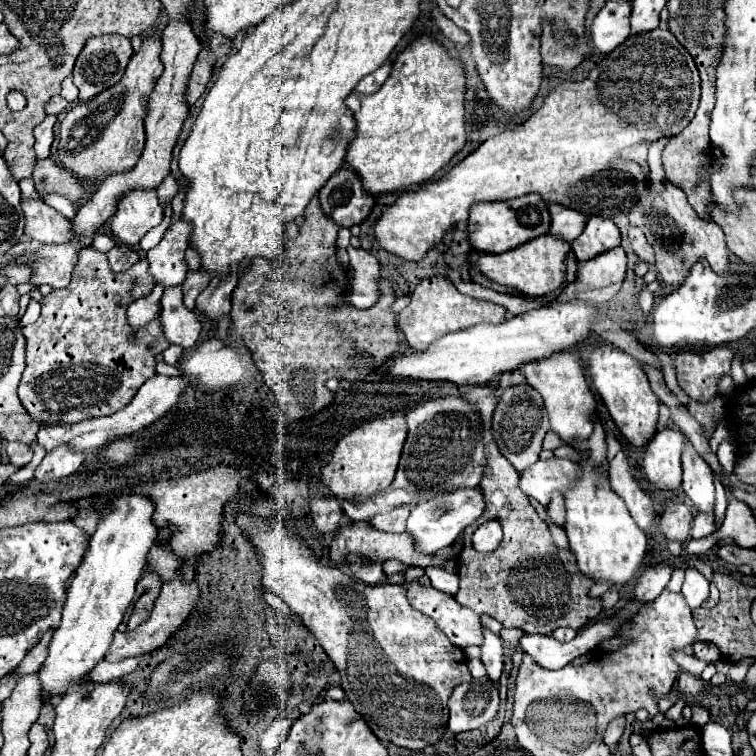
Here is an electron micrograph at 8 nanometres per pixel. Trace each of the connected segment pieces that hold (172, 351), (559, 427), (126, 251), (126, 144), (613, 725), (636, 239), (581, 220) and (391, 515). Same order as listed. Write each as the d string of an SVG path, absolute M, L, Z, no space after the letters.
M171 345L171 347L165 349L163 357L165 357L165 363L167 363L167 365L179 365L179 361L181 361L181 357L183 357L183 349L177 347L177 345Z
M571 351L553 353L547 359L523 365L523 373L527 377L527 383L541 393L547 415L549 415L551 431L557 433L563 443L571 445L581 439L587 439L593 433L595 397L587 385L585 373L581 369L581 359L577 353L571 353Z
M115 245L106 255L111 269L115 271L127 271L139 259L137 251L127 245Z
M145 37L141 51L131 57L123 79L115 87L69 109L59 125L59 143L55 153L55 161L59 165L67 167L81 179L91 179L95 185L101 185L109 175L129 171L137 165L145 147L143 123L147 115L147 101L163 73L159 53L159 37Z
M619 717L619 719L611 721L609 727L607 727L607 731L605 731L605 735L603 735L605 745L607 747L615 747L619 743L621 735L623 735L623 729L625 729L625 717Z
M629 227L629 243L631 243L631 249L635 251L635 255L641 257L643 261L647 261L653 267L655 253L653 253L651 245L647 243L647 239L645 239L645 235L639 227Z
M555 203L549 205L549 213L551 213L551 229L547 231L547 235L559 237L563 241L573 241L575 237L581 235L585 227L585 217L581 213L575 213L573 209L565 209Z
M403 505L403 507L397 507L393 511L379 513L371 519L371 525L373 525L373 529L383 531L383 533L403 533L405 521L409 517L409 509L411 509L409 505Z

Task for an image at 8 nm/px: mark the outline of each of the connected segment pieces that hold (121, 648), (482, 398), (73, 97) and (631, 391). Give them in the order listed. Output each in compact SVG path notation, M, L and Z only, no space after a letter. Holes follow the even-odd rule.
M179 577L177 581L169 581L161 587L161 593L159 597L155 599L155 605L149 613L149 619L141 625L137 625L137 629L133 631L127 631L127 633L115 633L115 639L113 639L113 645L111 645L111 651L105 655L105 661L121 661L125 657L133 657L133 655L141 655L141 653L149 653L153 651L155 647L159 647L163 641L169 639L171 631L175 631L177 625L181 625L185 621L185 617L189 615L191 611L191 605L195 601L195 597L199 597L199 589L195 587L195 581L187 581L183 577Z
M475 387L463 395L477 405L485 427L487 445L487 467L481 479L485 511L481 521L471 523L463 531L463 551L459 555L459 591L455 595L457 603L473 609L479 615L489 615L503 623L505 627L519 627L527 633L549 635L557 627L581 629L587 621L601 613L601 601L589 599L587 591L591 581L579 573L577 561L569 549L561 551L555 547L549 527L539 519L537 511L531 507L529 497L519 489L519 473L511 463L499 453L491 437L491 415L495 409L495 395L489 387ZM497 519L503 525L503 541L495 553L475 553L471 547L473 531L485 521Z
M71 75L63 81L63 87L61 87L61 97L65 97L69 103L75 103L77 101L77 89L75 89L75 83L71 79Z
M603 345L591 353L587 373L589 373L591 385L601 395L605 407L609 409L611 419L615 421L619 431L627 437L627 441L635 447L641 447L647 441L651 441L657 431L659 399L651 391L649 381L647 381L647 373L643 371L641 363L619 347Z

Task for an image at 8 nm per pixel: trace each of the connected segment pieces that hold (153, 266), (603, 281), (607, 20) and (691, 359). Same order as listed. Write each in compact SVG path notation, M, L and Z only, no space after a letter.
M179 219L165 231L159 245L147 253L149 275L153 279L153 285L161 285L167 289L183 283L187 275L185 251L189 247L187 245L189 233L191 233L191 225Z
M615 247L597 255L595 259L579 263L577 279L565 287L569 301L583 299L595 305L607 303L621 287L625 279L627 257L623 247Z
M607 1L605 7L593 19L593 49L599 53L611 53L617 45L621 45L631 35L629 15L631 1Z
M699 349L677 353L677 383L697 401L709 401L717 395L717 379L729 371L729 349Z

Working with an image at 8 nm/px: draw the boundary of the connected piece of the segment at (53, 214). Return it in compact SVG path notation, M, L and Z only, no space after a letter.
M21 199L25 213L25 233L39 243L65 243L71 239L69 219L49 207L43 199Z

